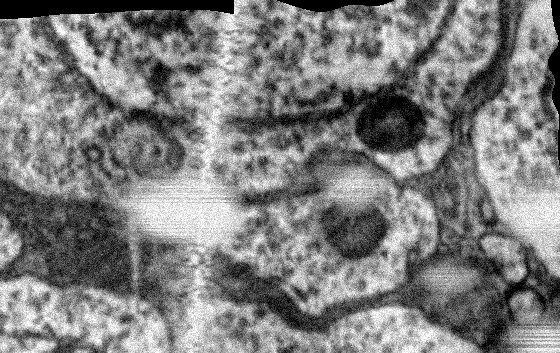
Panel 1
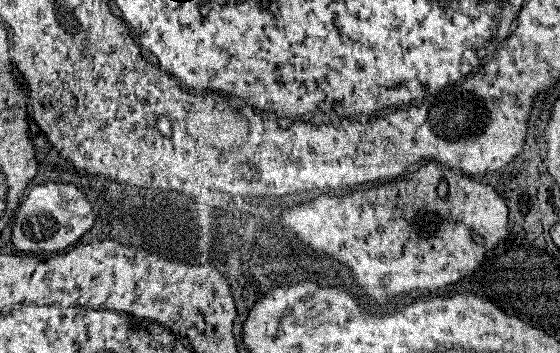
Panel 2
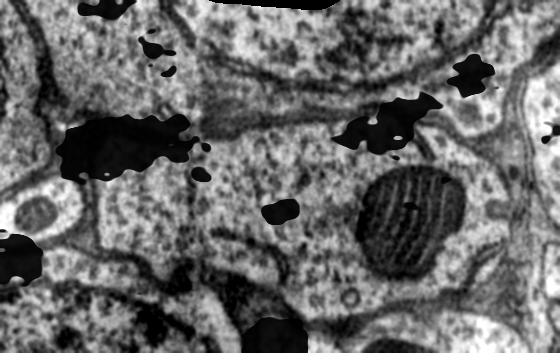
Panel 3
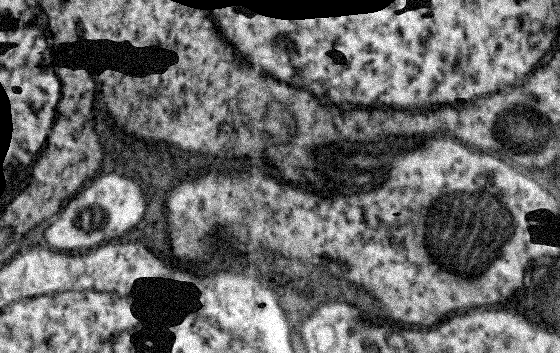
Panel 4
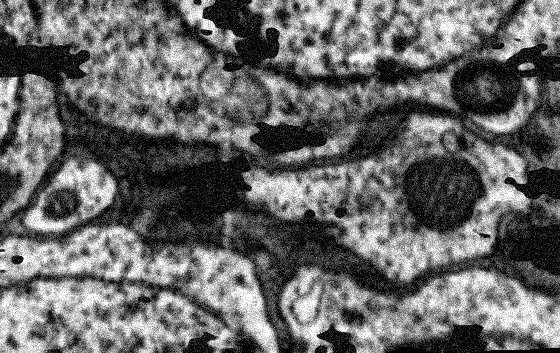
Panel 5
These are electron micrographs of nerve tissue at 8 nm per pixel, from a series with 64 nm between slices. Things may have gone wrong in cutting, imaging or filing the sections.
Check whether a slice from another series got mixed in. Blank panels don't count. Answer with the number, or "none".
none

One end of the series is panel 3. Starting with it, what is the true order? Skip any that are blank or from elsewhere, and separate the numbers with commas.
3, 4, 5, 1, 2

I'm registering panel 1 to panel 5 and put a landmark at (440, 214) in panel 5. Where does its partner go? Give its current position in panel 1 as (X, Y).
(349, 252)

